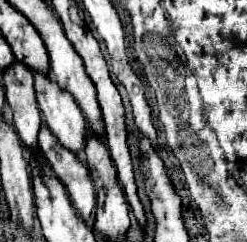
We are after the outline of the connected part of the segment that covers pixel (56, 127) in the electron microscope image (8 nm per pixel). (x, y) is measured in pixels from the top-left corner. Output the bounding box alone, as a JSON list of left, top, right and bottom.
[34,72,86,156]

